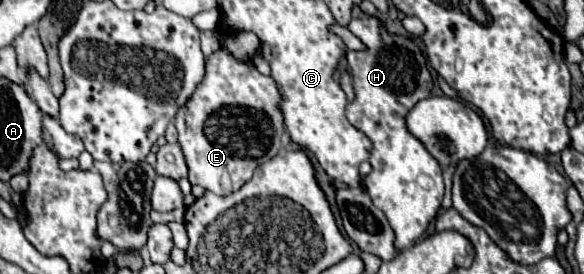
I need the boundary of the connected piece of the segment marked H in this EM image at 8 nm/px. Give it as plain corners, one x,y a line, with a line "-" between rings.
378,17
352,19
348,29
364,43
362,51
346,51
354,87
354,101
346,105
346,117
372,141
368,157
372,171
362,185
394,229
396,249
408,249
426,233
444,195
442,167
406,127
406,113
430,95
432,75
422,49
406,35
388,33

